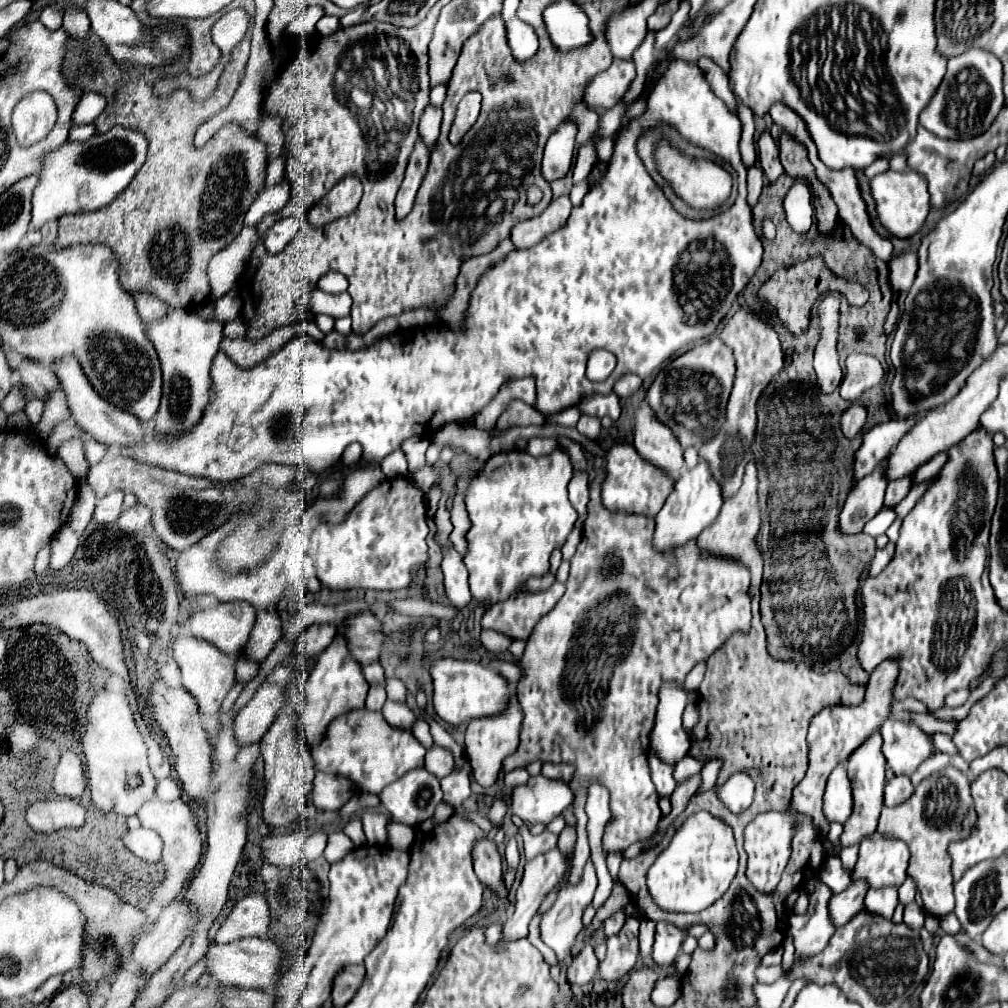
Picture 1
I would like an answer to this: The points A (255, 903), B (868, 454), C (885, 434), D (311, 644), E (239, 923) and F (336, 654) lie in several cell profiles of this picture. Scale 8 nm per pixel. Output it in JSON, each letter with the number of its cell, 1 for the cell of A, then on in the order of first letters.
{"A":1,"B":2,"C":2,"D":3,"E":1,"F":4}

